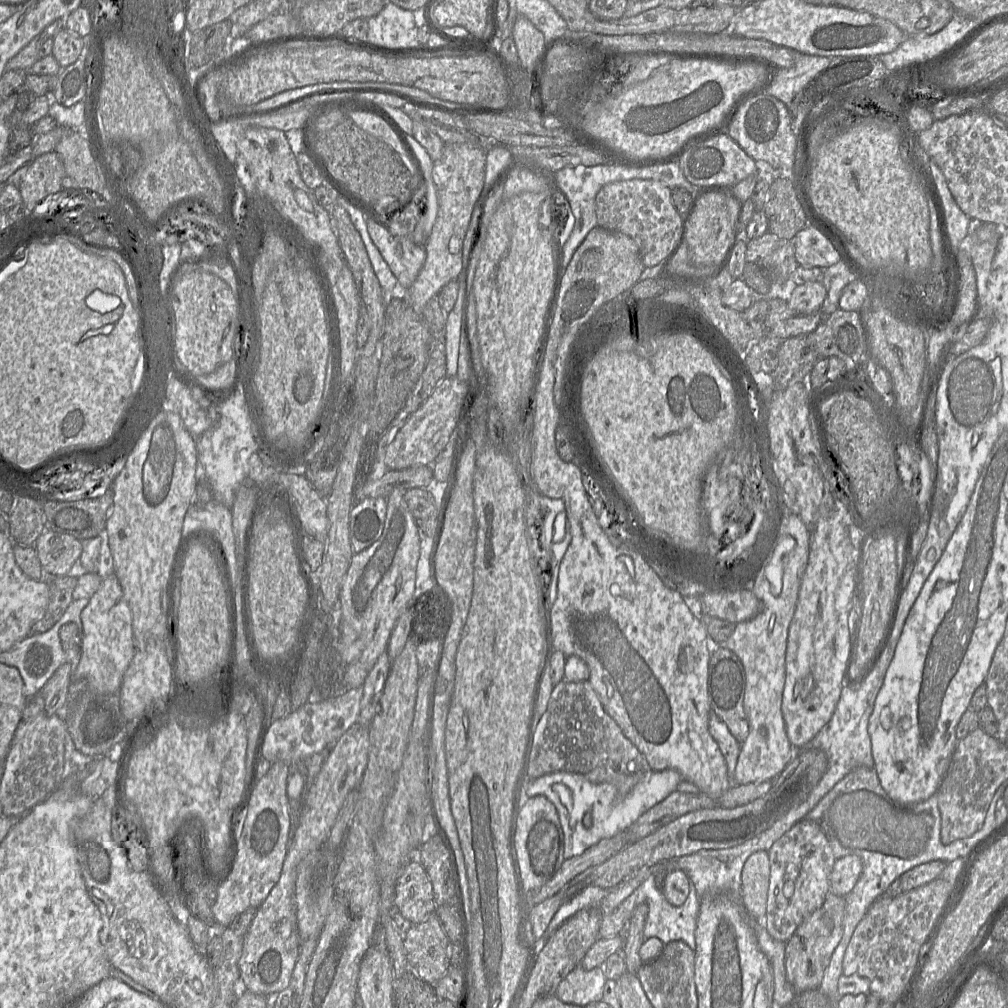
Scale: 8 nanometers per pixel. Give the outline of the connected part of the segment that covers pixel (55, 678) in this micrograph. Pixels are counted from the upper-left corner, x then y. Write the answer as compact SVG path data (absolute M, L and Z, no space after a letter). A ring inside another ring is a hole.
M65 662L39 691L48 715L60 714L69 705L72 665Z

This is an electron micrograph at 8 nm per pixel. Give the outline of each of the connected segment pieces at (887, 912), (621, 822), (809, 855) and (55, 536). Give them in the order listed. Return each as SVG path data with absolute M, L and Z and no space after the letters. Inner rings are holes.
M959 871L954 882L939 877L898 896L879 897L852 935L843 959L843 975L858 974L868 979L872 997L888 1003L897 1003L901 995L908 995L920 967L920 948L947 913L951 894L955 899L960 897L967 872Z
M675 769L649 770L626 796L621 796L612 784L593 783L584 774L559 771L534 780L526 779L525 774L521 779L521 788L526 798L545 796L556 807L564 833L566 860L581 855L602 839L627 831L644 813L677 791L681 780L682 775ZM588 812L592 817L591 825L585 827L583 817Z
M803 819L770 848L770 885L766 918L762 922L776 940L787 942L796 929L820 908L830 893L830 875L835 861L832 847L821 827Z
M45 530L34 544L44 570L65 576L82 553L81 541L72 535Z

